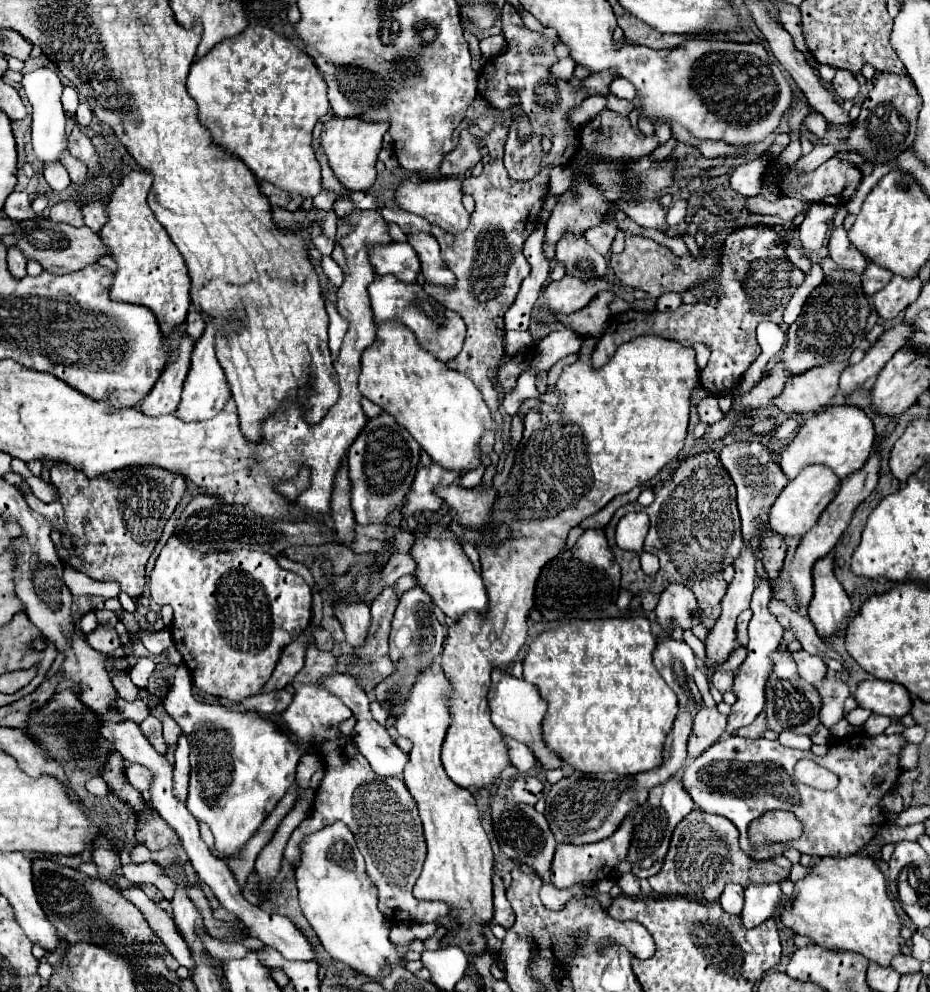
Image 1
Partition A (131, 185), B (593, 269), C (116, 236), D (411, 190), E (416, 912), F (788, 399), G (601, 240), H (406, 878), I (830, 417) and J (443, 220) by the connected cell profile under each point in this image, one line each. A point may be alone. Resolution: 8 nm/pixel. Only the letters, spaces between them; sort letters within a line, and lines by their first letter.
A C
B
D J
E H
F
G
I

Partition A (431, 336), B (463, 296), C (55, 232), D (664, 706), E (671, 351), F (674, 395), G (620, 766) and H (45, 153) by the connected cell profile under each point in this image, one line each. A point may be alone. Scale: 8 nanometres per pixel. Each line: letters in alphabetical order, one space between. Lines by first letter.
A
B
C
D G
E F
H

